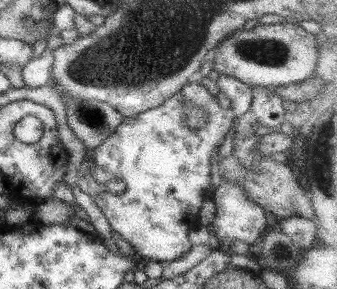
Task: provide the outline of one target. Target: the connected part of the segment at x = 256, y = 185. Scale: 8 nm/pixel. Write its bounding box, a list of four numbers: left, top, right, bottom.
[219,155,314,220]

